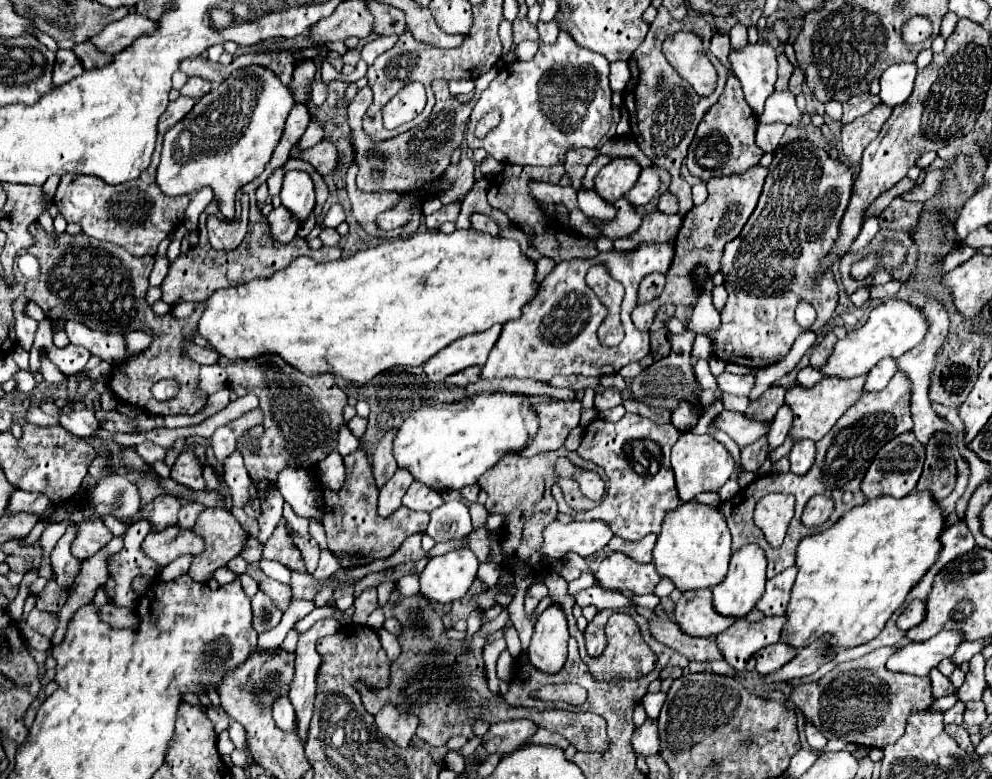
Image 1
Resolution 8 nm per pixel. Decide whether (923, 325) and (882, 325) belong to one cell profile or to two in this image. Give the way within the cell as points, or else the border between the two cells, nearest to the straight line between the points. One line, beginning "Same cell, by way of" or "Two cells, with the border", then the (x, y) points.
Same cell, by way of (890, 335)

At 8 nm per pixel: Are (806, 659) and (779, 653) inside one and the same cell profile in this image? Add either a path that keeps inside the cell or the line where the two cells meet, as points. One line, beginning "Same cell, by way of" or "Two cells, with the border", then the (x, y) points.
Two cells, with the border (766, 675), (780, 670), (797, 655), (797, 650), (794, 647), (790, 647), (790, 644), (781, 641)

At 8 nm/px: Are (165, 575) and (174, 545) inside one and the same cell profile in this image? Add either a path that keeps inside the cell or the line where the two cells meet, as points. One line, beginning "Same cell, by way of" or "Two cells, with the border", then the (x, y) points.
Two cells, with the border (162, 567), (169, 565), (178, 557), (181, 557), (182, 555), (186, 555), (188, 553), (190, 555), (193, 555), (194, 557)

